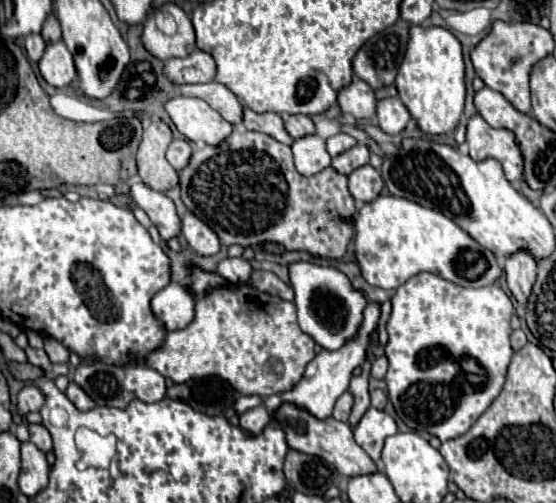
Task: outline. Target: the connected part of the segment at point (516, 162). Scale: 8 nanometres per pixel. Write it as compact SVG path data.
M473 115L467 123L467 145L475 161L497 159L511 183L523 179L523 153L515 141L515 133L489 127L481 115Z

